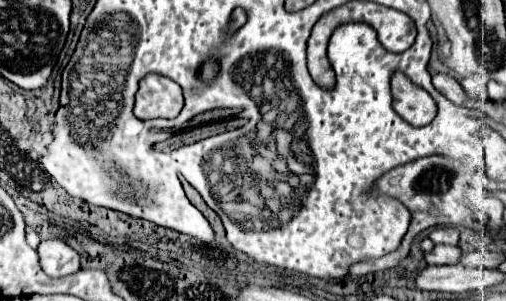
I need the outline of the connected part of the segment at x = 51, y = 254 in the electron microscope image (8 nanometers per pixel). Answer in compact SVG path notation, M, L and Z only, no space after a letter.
M43 240L39 244L39 258L41 266L47 276L51 278L63 278L81 268L79 254L67 246L63 240Z

